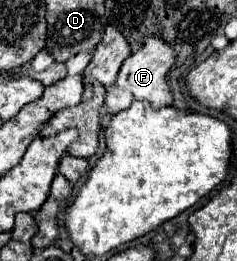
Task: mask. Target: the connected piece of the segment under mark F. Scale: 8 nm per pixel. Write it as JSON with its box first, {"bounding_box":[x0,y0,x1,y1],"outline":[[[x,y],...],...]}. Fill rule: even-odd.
{"bounding_box":[104,37,176,115],"outline":[[[148,37],[144,41],[144,45],[134,51],[130,57],[126,57],[126,63],[122,63],[122,69],[118,73],[118,81],[110,87],[106,87],[106,99],[104,99],[104,107],[106,113],[116,115],[122,109],[126,109],[134,99],[142,99],[142,101],[150,101],[150,105],[154,105],[156,109],[166,107],[172,103],[172,93],[168,89],[168,71],[176,61],[176,53],[170,45],[166,45],[162,39],[158,37]]]}

